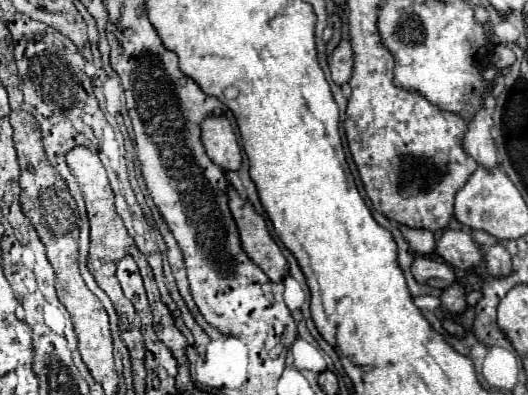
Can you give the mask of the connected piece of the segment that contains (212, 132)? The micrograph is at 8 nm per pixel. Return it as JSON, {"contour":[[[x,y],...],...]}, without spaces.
{"contour":[[[207,116],[201,122],[201,142],[207,156],[223,170],[239,170],[241,150],[233,126],[225,116]]]}

